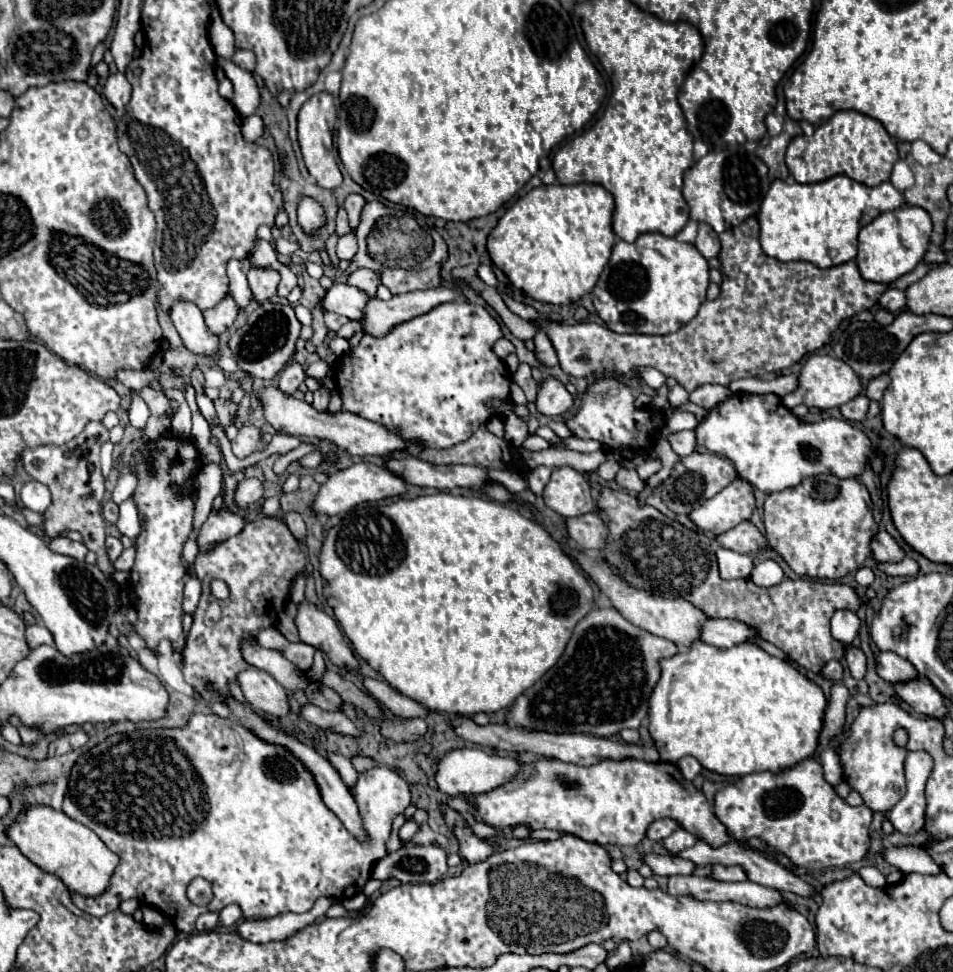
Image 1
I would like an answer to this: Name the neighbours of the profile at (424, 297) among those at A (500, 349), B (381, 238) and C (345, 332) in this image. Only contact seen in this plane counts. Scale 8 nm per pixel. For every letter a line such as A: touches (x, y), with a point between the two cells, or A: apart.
A: apart
B: touches (415, 290)
C: touches (360, 326)

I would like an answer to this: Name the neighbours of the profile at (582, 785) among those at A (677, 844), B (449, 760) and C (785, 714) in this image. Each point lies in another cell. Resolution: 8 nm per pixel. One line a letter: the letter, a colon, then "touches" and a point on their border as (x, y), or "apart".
A: touches (689, 832)
B: touches (503, 784)
C: touches (668, 762)

